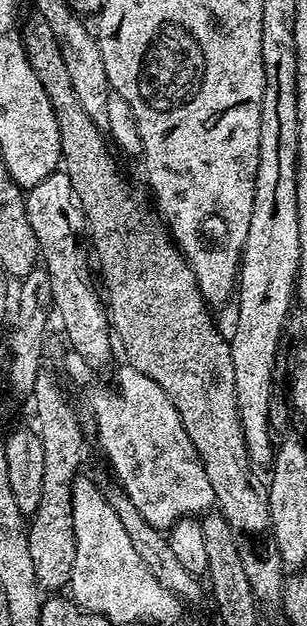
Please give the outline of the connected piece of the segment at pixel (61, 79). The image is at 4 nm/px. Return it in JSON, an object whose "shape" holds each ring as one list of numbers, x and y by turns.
{"shape":[[31,16,27,21,25,18,21,26,22,46,56,115,62,148,61,164,68,179,72,179,96,254,97,268,98,265,102,268,102,277,106,280,104,301,108,306,113,336,121,348,122,345,126,348,128,364,148,375,148,379,152,379,152,383,159,385,172,399,188,435,202,456,210,482,214,484,220,512,228,519,235,534,243,538,254,537,244,545,245,552,249,554,245,563,250,590,263,606,266,604,268,608,277,610,282,604,284,566,278,546,270,534,270,491,267,482,258,475,259,470,250,458,244,439,230,341,222,338,192,267,152,208,147,194,137,193,126,182,117,159,106,146,107,134,96,127,81,107,56,35,44,18]]}

